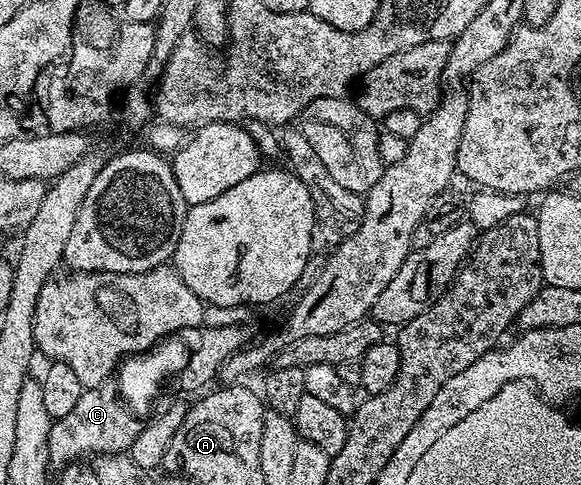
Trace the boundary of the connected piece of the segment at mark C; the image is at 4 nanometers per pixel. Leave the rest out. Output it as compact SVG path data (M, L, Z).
M105 381L84 388L82 398L74 405L71 413L66 417L55 420L50 429L50 460L53 464L67 464L76 461L79 455L95 456L97 453L109 451L127 452L135 443L142 426L139 419L132 411L124 408L120 400L121 388L115 382Z

